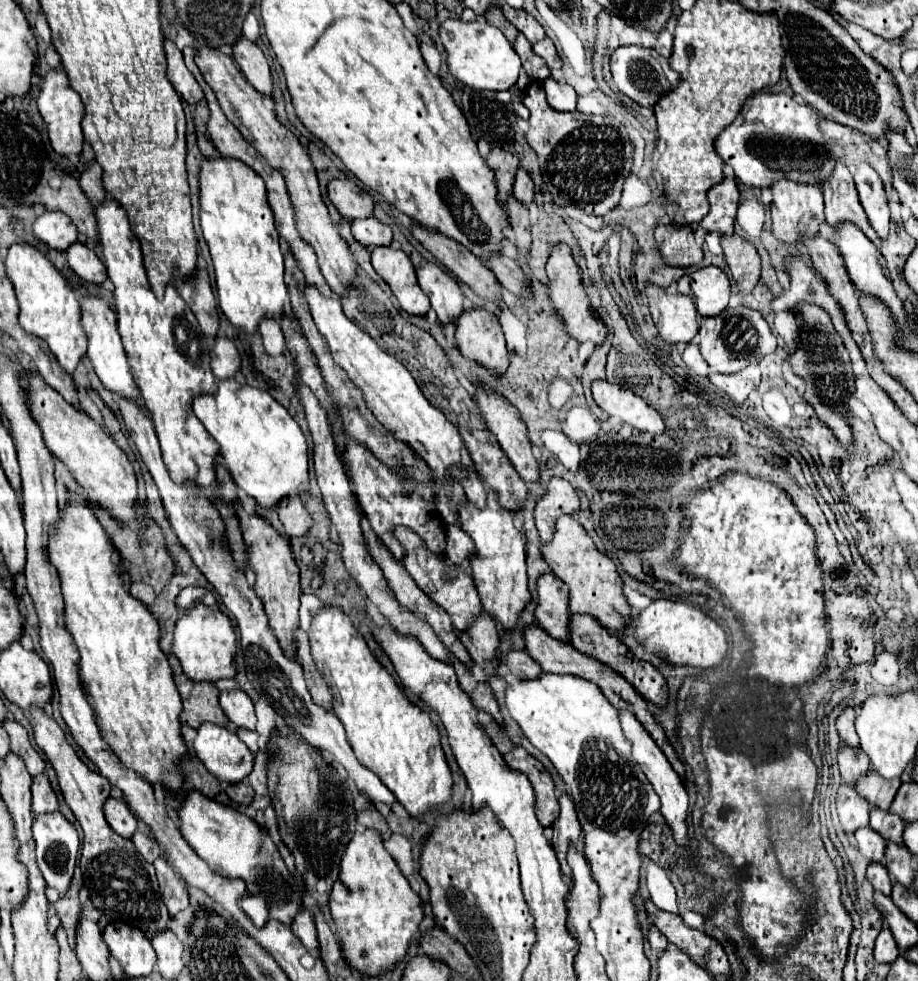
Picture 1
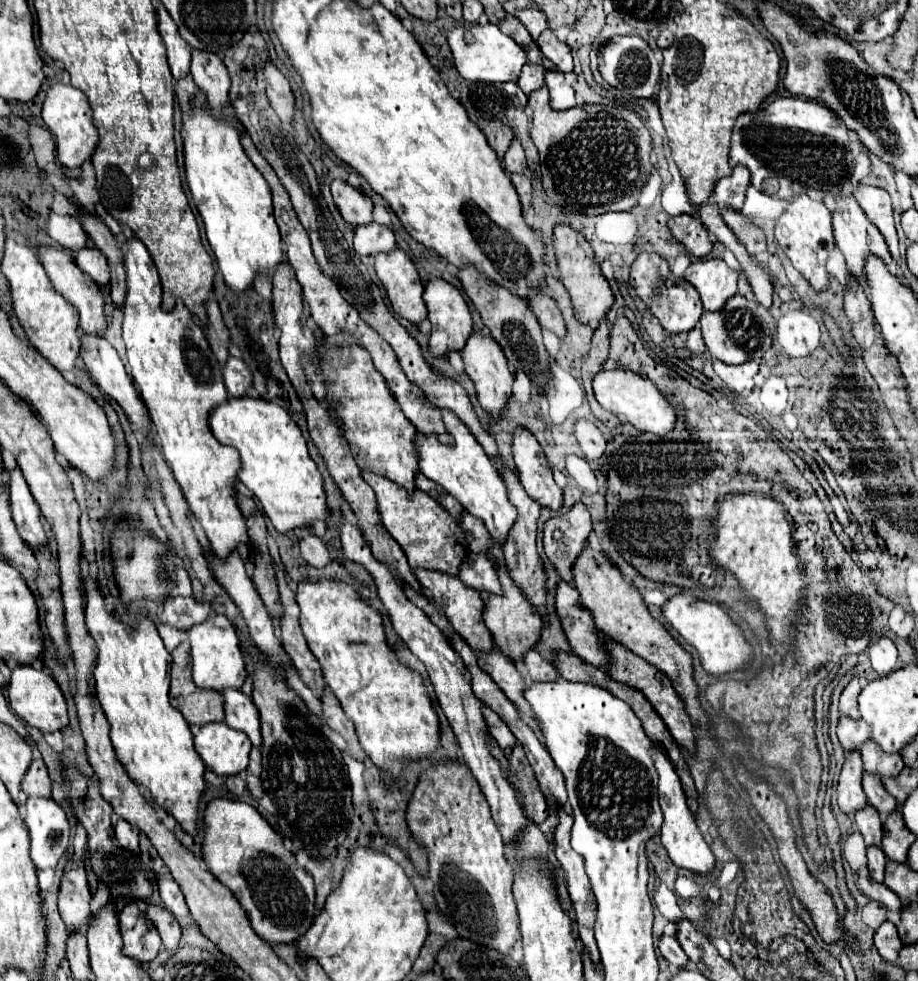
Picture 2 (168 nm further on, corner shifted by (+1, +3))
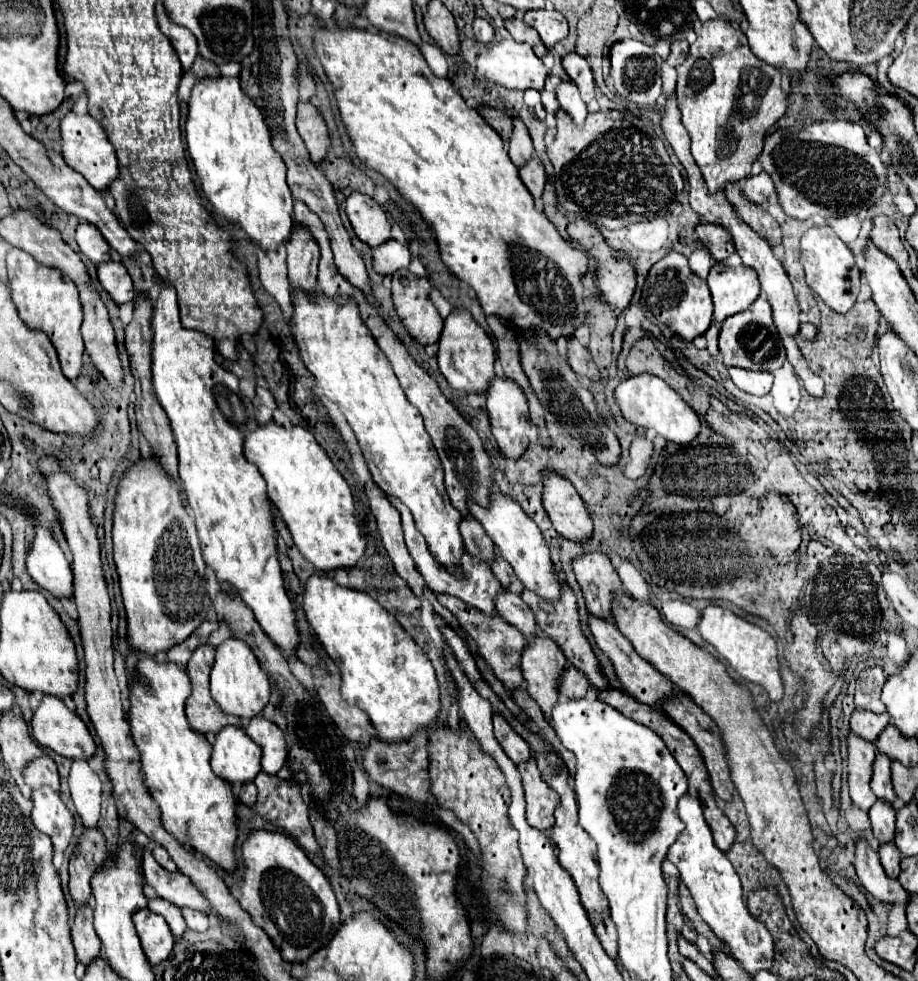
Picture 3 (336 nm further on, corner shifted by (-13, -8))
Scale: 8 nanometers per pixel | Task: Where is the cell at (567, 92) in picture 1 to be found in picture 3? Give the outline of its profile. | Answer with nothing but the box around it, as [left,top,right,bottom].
[557,82,587,126]

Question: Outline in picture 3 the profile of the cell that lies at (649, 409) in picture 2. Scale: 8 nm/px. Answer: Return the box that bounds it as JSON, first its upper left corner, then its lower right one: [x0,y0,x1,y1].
[615,374,699,444]

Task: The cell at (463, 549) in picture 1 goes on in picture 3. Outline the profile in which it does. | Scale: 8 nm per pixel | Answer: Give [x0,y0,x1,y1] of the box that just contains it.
[495,588,537,636]

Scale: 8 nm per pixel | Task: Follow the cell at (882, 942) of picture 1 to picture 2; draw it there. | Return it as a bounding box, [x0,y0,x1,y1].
[875,921,901,963]

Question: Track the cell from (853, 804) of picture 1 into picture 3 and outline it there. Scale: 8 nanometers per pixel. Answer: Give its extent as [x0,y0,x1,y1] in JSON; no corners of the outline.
[849,734,875,810]

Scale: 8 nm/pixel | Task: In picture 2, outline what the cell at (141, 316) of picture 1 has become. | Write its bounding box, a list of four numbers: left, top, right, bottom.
[123,239,249,559]

